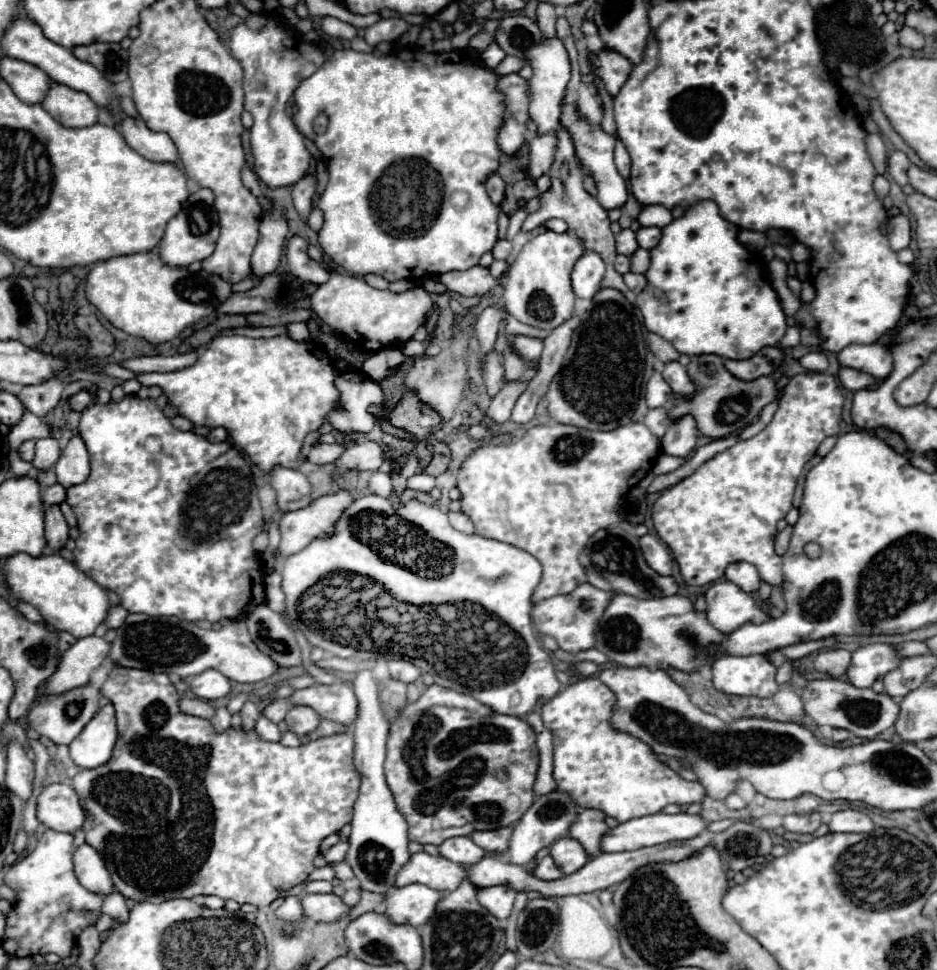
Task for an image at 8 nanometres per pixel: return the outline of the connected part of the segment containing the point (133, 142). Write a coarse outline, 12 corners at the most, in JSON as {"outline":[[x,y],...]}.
{"outline":[[125,116],[117,130],[153,162],[175,162],[177,148],[141,118]]}

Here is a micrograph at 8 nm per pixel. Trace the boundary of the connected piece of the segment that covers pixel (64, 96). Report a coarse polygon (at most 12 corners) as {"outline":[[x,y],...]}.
{"outline":[[51,82],[41,106],[59,124],[99,122],[91,96]]}

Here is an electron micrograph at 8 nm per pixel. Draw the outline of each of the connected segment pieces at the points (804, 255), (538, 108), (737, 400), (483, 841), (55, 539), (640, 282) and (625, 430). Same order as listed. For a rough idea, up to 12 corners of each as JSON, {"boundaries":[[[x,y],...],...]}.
{"boundaries":[[[803,244],[791,246],[795,262],[809,262],[813,254]],[[527,16],[503,18],[495,42],[533,68],[529,116],[557,130],[571,62]],[[695,356],[693,398],[669,420],[691,414],[709,438],[741,432],[775,398],[775,380],[735,378],[721,356]],[[511,828],[475,830],[469,838],[483,850],[505,852]],[[57,504],[45,512],[49,548],[63,548],[69,526]],[[627,272],[623,276],[627,288],[635,294],[647,286],[645,274]],[[641,422],[535,426],[457,474],[479,536],[543,564],[533,602],[653,468]]]}

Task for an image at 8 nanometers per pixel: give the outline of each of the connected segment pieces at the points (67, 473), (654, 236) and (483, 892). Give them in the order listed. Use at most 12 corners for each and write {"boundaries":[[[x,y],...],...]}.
{"boundaries":[[[73,434],[55,464],[57,482],[65,488],[89,476],[89,454]],[[639,228],[637,242],[645,250],[655,248],[659,228]],[[509,886],[479,888],[477,900],[495,918],[509,918],[517,892]]]}

